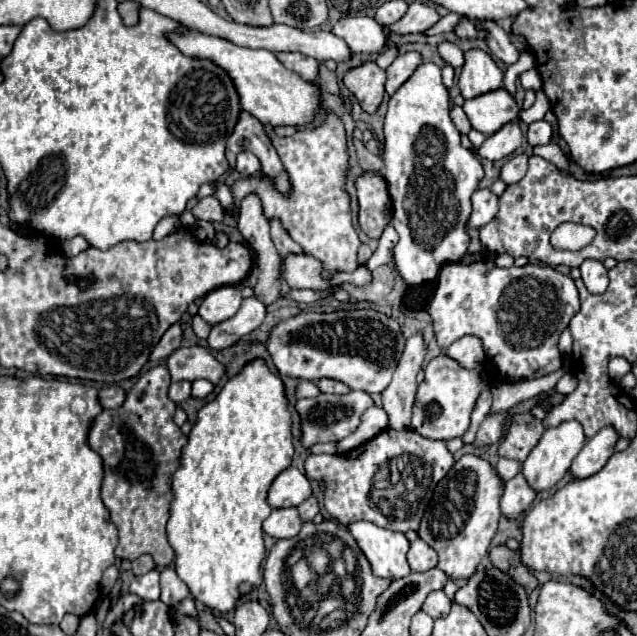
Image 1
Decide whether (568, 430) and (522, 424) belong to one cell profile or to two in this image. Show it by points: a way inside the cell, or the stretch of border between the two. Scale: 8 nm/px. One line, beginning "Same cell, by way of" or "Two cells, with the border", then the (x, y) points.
Two cells, with the border (522, 464), (529, 456), (529, 453), (537, 446), (537, 443), (539, 443), (546, 428)

